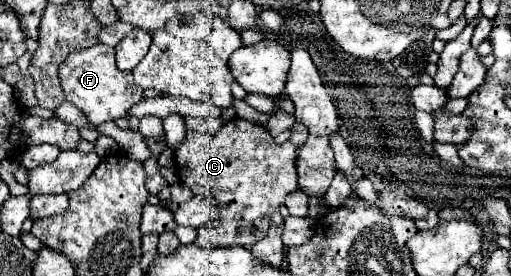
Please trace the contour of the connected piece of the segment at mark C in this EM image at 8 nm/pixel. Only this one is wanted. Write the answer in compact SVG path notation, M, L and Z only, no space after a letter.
M234 117L214 135L194 133L188 129L186 141L174 151L174 167L182 185L194 195L212 201L218 209L218 219L198 229L196 243L200 247L230 247L240 245L250 249L268 233L268 219L276 213L288 193L298 189L296 157L300 145L308 139L308 129L294 123L292 137L276 145L272 135L256 123Z

